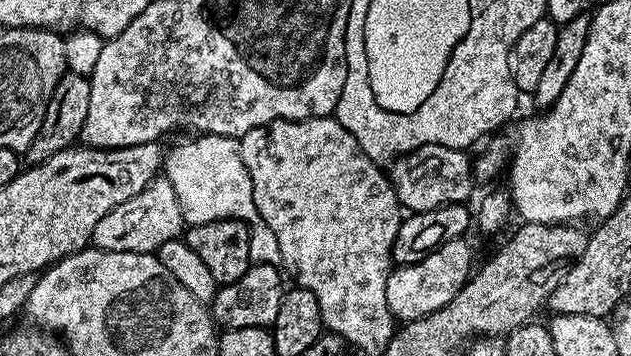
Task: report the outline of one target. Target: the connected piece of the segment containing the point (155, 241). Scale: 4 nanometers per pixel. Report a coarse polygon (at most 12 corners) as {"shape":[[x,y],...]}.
{"shape":[[159,175],[93,231],[99,249],[154,254],[184,230]]}

